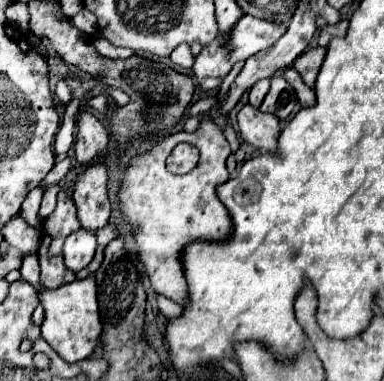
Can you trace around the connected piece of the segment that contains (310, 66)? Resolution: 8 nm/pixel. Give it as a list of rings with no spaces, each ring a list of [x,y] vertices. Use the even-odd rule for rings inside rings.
[[[314,47],[306,53],[302,53],[296,61],[294,61],[294,69],[302,75],[304,83],[310,85],[310,89],[314,89],[314,81],[318,77],[318,69],[322,67],[322,61],[326,57],[326,49],[324,47]]]

